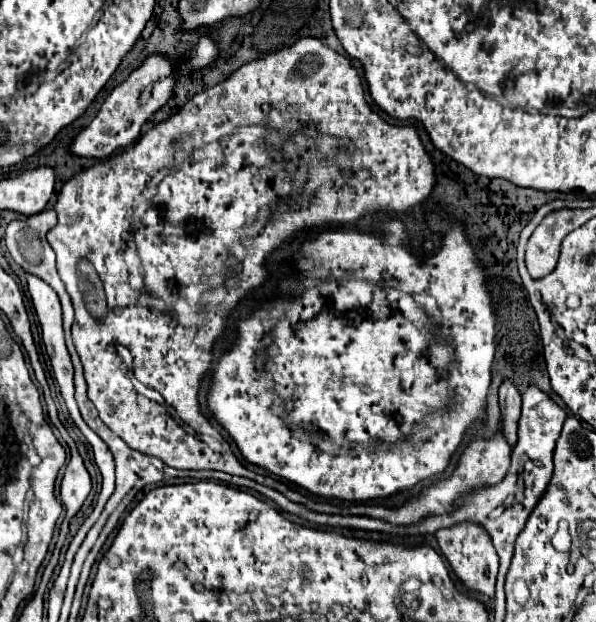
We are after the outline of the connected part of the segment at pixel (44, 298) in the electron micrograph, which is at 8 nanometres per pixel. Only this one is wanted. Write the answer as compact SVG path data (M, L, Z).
M27 273L29 293L41 321L43 343L51 357L51 365L71 365L69 351L63 339L63 319L61 319L61 303L57 293L33 273Z

